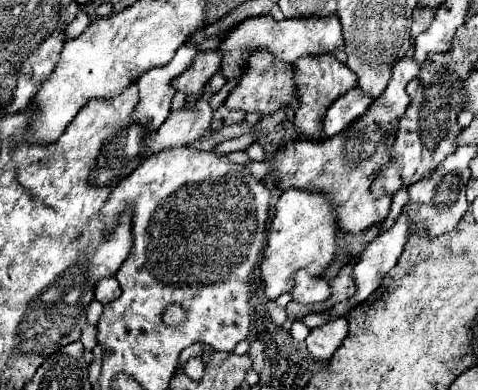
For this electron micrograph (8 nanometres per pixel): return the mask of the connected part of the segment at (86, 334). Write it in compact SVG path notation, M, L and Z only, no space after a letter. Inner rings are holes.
M87 325L81 333L81 343L85 345L87 351L91 351L97 345L97 329L93 325Z

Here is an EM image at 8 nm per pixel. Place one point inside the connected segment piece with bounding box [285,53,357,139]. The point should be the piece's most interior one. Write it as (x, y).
(320, 80)

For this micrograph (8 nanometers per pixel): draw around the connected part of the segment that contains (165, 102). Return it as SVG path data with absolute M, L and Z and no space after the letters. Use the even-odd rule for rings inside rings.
M187 41L177 49L175 57L167 65L149 69L135 81L139 89L139 103L137 103L137 113L133 115L133 121L141 121L151 129L157 129L161 121L165 121L171 107L171 99L177 93L171 87L171 81L193 63L197 53L199 53L199 47Z

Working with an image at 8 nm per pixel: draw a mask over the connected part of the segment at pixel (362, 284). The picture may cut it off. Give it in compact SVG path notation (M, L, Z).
M405 209L397 217L393 227L379 233L379 237L375 237L367 245L367 249L361 253L359 263L353 269L353 277L357 283L357 293L351 297L353 305L365 301L381 285L381 281L389 273L389 269L397 265L397 261L403 253L403 247L407 243L409 227L411 227L411 219Z

